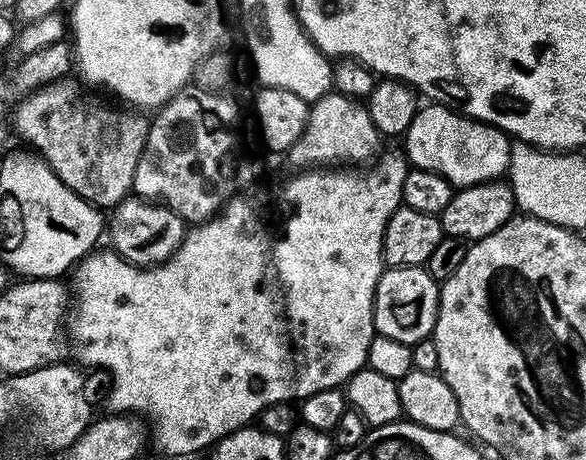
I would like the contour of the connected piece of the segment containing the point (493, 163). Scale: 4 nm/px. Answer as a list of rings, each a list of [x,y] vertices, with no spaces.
[[[427,102],[425,105],[419,106],[416,117],[412,117],[412,125],[408,125],[404,142],[406,142],[404,155],[411,168],[428,173],[440,173],[440,177],[444,177],[455,189],[481,183],[493,183],[501,180],[510,170],[511,136],[499,127],[470,119],[461,111],[453,111],[439,103]]]

